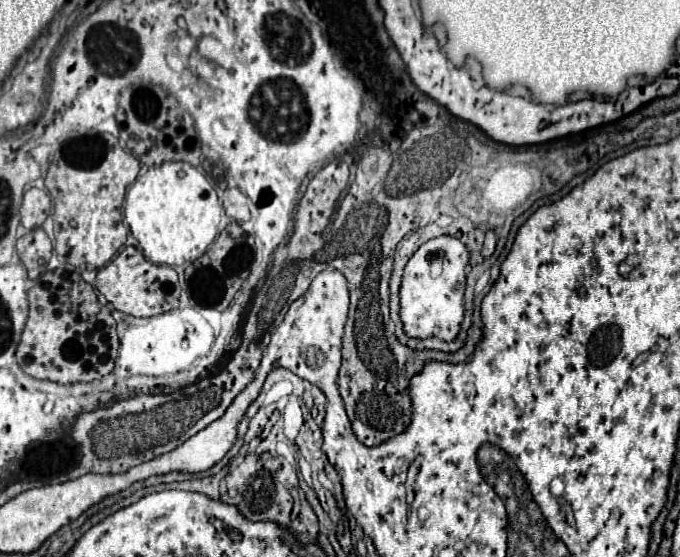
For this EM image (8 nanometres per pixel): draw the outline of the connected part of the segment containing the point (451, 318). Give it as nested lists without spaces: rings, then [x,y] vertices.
[[[450,235],[434,237],[420,245],[420,249],[410,257],[404,267],[404,277],[400,285],[400,317],[404,331],[410,337],[440,337],[452,341],[460,331],[460,321],[464,315],[464,285],[466,285],[466,265],[468,265],[466,245]]]

